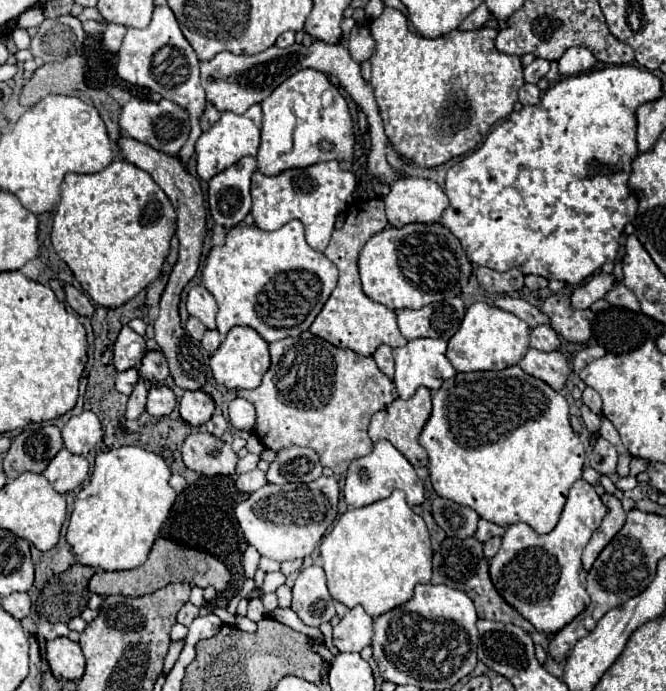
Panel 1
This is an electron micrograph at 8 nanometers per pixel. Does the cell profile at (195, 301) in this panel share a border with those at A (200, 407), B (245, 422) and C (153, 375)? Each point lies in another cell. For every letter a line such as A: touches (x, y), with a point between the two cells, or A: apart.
A: apart
B: apart
C: apart

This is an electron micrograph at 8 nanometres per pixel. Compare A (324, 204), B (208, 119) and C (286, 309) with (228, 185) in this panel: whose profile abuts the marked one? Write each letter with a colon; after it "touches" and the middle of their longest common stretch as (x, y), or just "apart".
A: touches (249, 190)
B: apart
C: touches (234, 226)

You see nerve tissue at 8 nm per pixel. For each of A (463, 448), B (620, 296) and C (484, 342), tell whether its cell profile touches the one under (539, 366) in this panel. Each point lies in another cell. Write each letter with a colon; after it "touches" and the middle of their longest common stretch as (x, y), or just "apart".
A: touches (538, 378)
B: apart
C: touches (523, 356)

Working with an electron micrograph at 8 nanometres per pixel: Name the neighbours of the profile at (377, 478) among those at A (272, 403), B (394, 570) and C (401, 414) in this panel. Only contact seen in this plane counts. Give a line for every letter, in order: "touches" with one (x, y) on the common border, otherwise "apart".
A: touches (357, 458)
B: touches (385, 498)
C: touches (398, 450)

